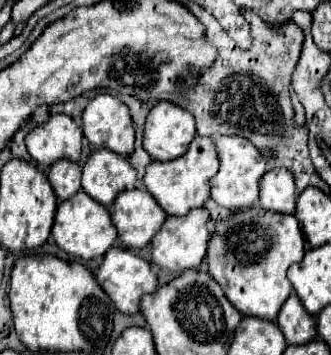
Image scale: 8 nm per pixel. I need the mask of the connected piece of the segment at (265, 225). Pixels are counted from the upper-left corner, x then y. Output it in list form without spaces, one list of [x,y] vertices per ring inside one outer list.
[[[249,207],[217,223],[209,239],[207,263],[211,277],[221,285],[231,305],[249,317],[275,321],[291,293],[287,269],[305,255],[305,239],[295,215]]]

